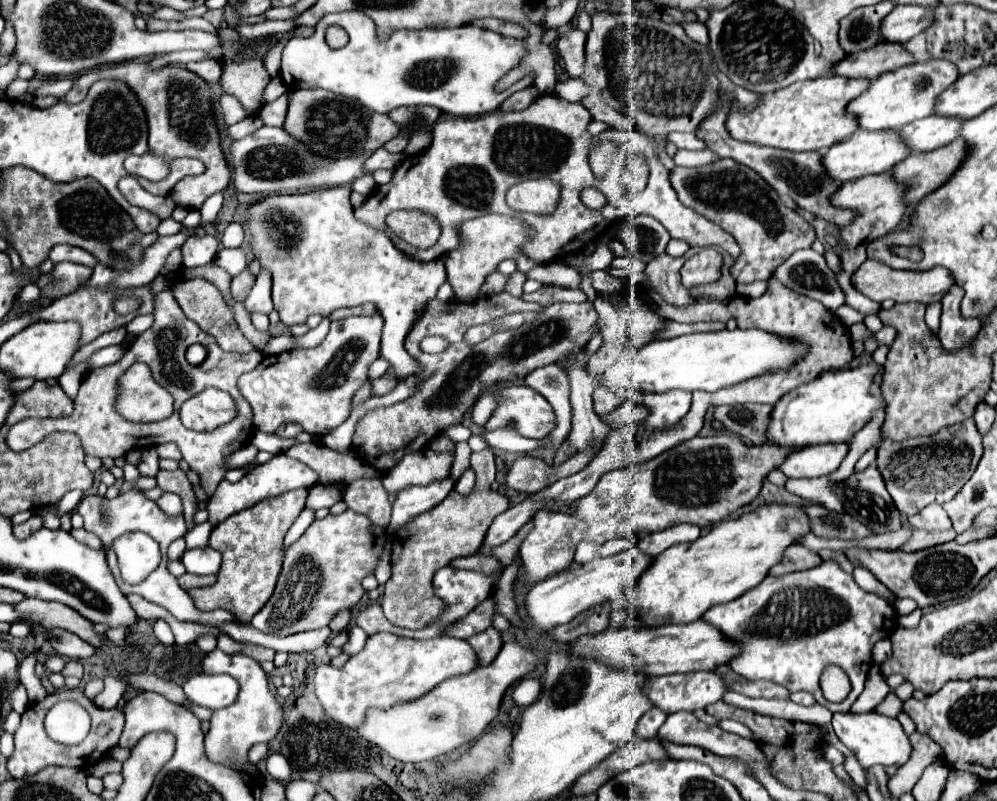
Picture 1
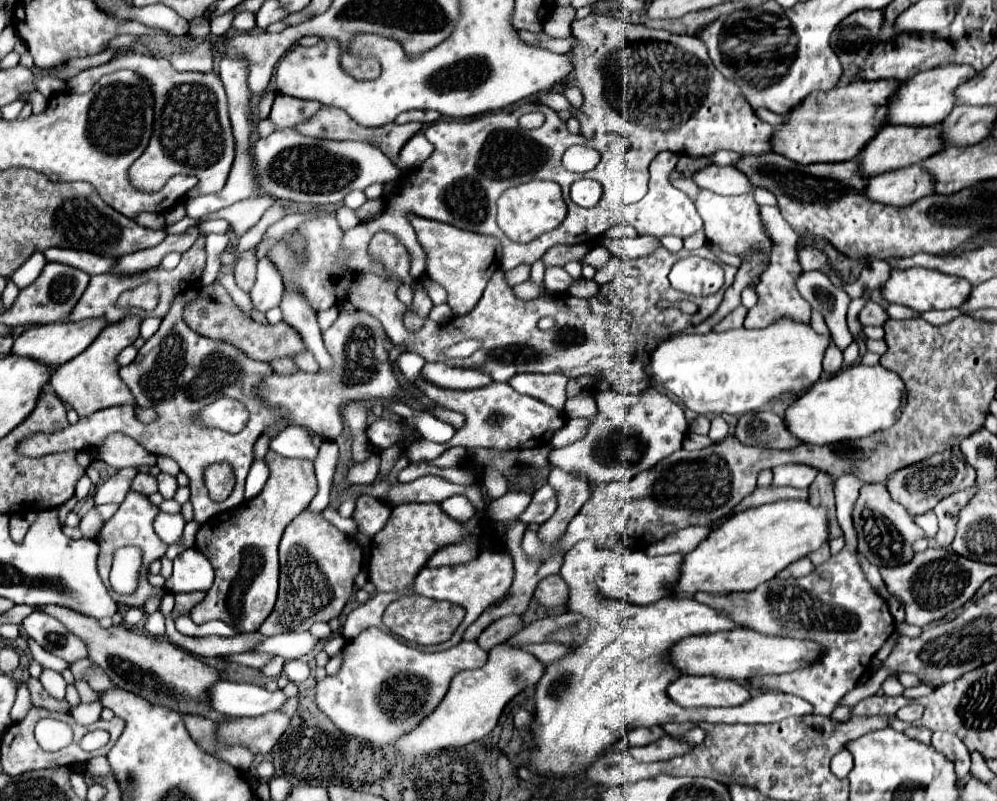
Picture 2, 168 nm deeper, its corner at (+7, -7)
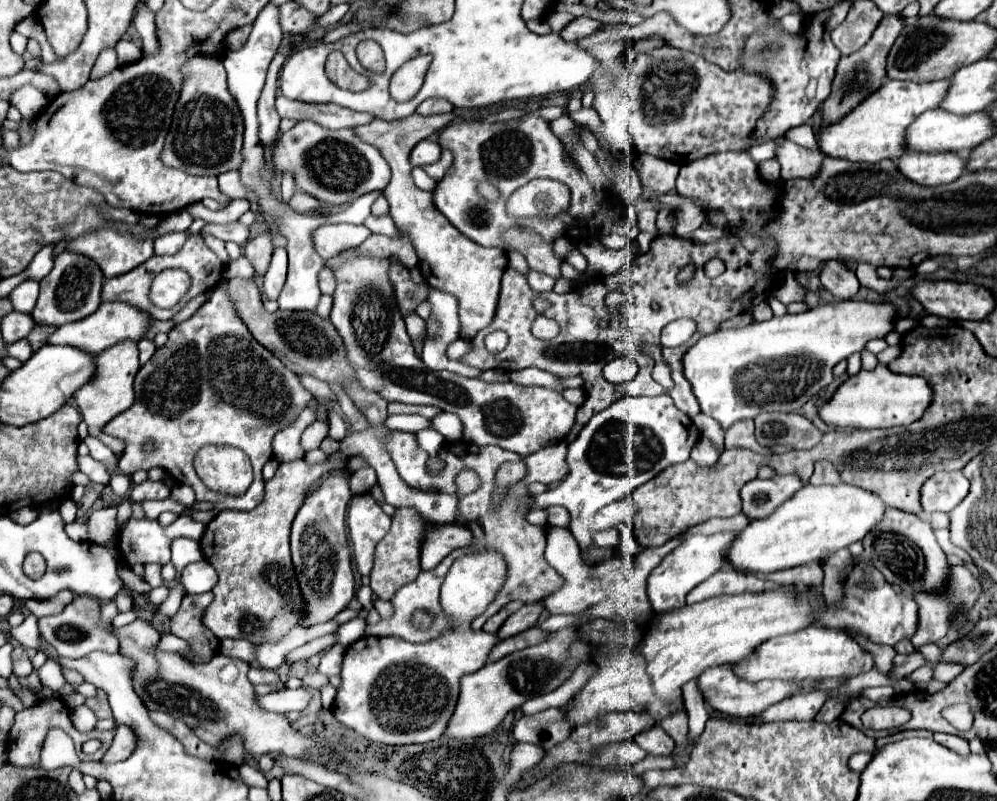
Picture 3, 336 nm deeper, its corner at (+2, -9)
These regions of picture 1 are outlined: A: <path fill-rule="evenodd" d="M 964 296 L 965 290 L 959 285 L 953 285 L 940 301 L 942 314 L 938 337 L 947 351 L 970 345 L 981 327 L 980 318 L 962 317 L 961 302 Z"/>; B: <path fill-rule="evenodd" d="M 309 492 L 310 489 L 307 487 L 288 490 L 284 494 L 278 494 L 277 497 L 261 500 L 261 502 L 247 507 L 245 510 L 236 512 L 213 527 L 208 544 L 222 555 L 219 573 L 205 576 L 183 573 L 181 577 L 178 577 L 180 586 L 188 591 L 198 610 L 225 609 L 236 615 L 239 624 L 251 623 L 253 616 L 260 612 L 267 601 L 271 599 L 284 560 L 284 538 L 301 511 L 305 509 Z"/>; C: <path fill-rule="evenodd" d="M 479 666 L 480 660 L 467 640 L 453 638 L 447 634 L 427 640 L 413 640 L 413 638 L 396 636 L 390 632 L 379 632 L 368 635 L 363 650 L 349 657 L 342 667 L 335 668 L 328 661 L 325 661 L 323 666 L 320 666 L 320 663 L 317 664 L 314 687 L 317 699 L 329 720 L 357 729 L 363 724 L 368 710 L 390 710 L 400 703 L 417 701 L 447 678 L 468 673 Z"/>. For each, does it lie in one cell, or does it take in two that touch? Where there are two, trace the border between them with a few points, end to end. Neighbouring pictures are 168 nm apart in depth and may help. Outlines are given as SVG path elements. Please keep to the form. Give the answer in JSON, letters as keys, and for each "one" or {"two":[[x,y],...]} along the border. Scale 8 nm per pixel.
{"A":"one","B":{"two":[[216,575],[214,582],[210,585],[196,589],[191,588],[188,591]]},"C":"one"}

